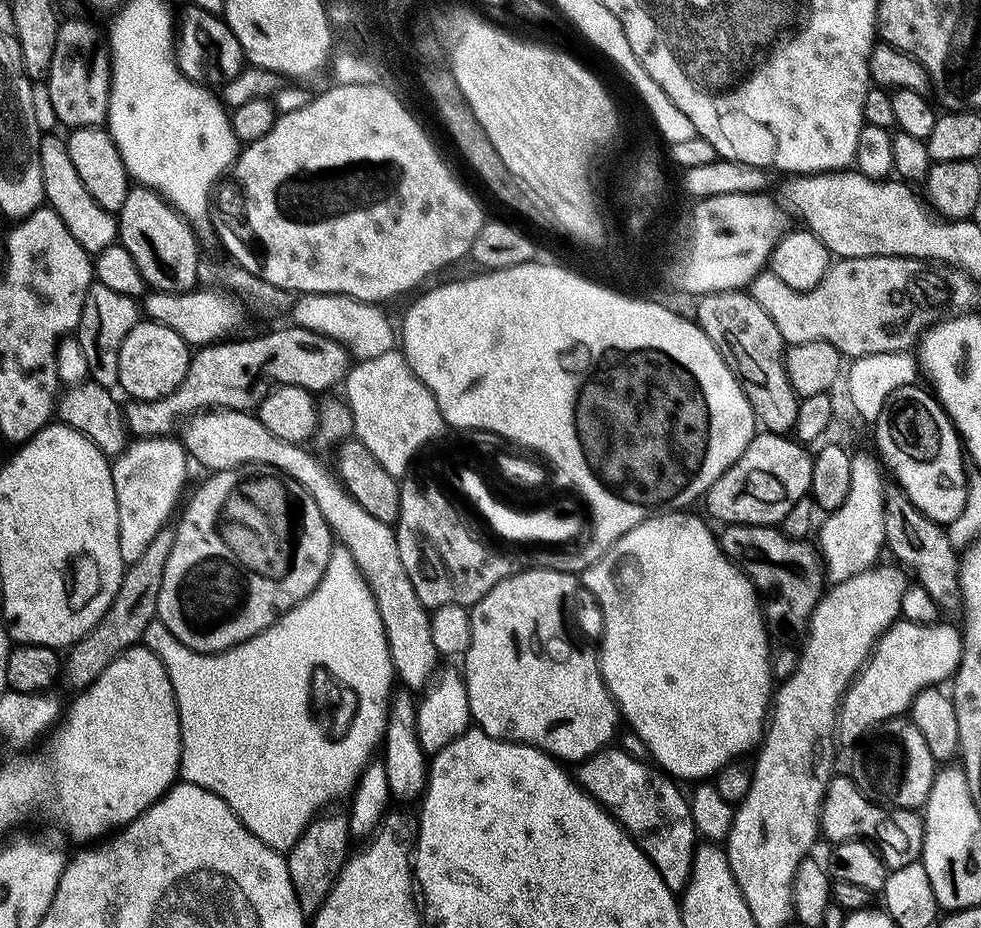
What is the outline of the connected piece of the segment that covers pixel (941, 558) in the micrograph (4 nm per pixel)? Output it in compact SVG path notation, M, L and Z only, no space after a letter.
M888 486L884 490L884 542L887 551L890 550L897 556L895 559L911 573L914 580L914 575L916 575L915 583L919 587L948 586L948 607L945 611L950 614L957 611L957 604L960 600L960 561L957 549L953 548L949 542L947 531L941 525L935 524L929 516L919 512L914 506L914 502L910 502L910 498L906 498L906 494L899 486Z

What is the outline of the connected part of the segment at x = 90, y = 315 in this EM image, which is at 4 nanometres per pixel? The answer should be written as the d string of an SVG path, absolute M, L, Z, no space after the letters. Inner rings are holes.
M94 282L86 294L86 302L82 306L82 318L78 329L80 336L80 352L84 355L84 364L88 367L91 383L100 384L112 390L119 385L118 354L126 334L134 325L141 323L142 308L133 297L118 294L118 290L110 290L110 286L102 286Z

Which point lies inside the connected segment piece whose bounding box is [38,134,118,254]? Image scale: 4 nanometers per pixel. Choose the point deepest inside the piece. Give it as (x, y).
(95, 228)

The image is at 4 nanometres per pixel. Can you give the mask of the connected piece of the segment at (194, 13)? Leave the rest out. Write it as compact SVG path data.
M191 6L185 8L184 20L182 16L178 24L176 42L176 63L180 73L186 78L203 82L208 86L216 86L216 83L219 85L221 81L227 82L234 79L246 66L246 61L244 50L228 23L217 13Z

